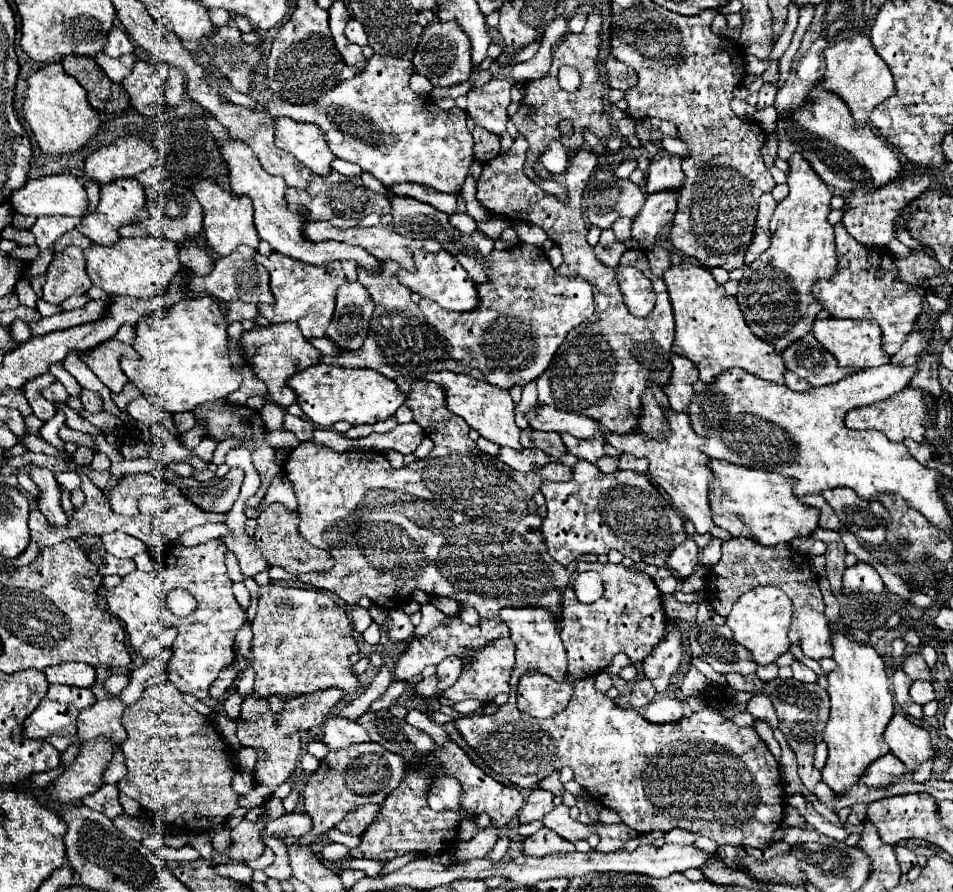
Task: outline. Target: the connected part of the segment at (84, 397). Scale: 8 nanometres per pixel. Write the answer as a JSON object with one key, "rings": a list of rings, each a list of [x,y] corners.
{"rings":[[[81,391],[81,403],[89,413],[103,411],[103,401],[95,391]]]}

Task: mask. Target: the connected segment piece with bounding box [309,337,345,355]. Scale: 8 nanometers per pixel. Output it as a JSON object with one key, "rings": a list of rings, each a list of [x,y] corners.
{"rings":[[[323,337],[323,339],[311,339],[309,343],[315,345],[323,355],[339,355],[339,353],[345,351],[345,349],[341,349],[339,345],[335,345],[329,337]]]}

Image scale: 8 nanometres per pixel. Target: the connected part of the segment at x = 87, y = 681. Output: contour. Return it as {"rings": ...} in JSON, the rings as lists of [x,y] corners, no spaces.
{"rings":[[[59,663],[43,669],[49,683],[73,685],[73,687],[91,687],[95,681],[95,669],[81,663]]]}

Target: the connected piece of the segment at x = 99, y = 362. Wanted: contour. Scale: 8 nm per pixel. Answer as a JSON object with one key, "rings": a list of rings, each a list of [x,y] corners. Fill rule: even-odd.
{"rings":[[[111,339],[91,349],[85,357],[85,363],[101,379],[101,383],[111,389],[111,393],[119,393],[129,381],[119,365],[123,357],[139,359],[139,353],[131,345],[123,345],[121,341]]]}

